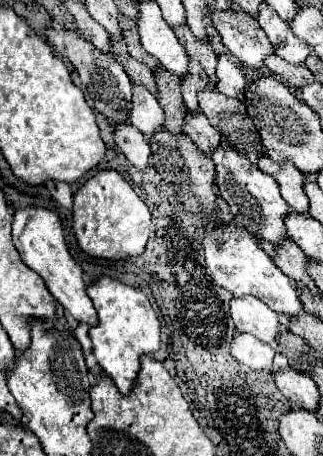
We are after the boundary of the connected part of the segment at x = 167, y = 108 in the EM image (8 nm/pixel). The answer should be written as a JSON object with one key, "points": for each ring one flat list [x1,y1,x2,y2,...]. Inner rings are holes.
{"points":[[157,67,153,73,155,73,155,83,157,83,157,101,163,107,167,129,173,135,179,135,183,133,183,117,187,111,181,97,181,77,171,75,163,67]]}

